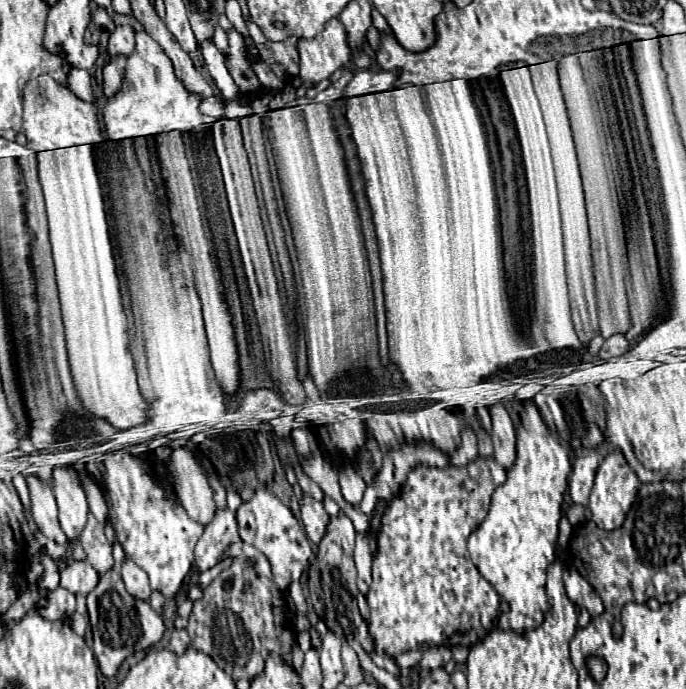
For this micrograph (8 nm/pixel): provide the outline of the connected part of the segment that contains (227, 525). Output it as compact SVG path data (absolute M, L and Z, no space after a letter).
M227 507L217 509L213 521L205 525L205 531L195 547L195 565L199 567L199 571L211 569L229 549L229 545L237 541L241 541L241 537L235 513Z

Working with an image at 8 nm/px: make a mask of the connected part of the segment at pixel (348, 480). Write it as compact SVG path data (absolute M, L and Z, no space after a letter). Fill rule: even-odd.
M343 467L339 471L339 483L341 483L341 491L347 503L351 503L353 507L359 507L363 493L365 493L365 481L355 473L353 467Z

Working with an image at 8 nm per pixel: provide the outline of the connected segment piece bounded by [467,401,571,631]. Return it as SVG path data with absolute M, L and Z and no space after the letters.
M533 401L523 403L521 411L521 427L523 433L517 437L517 459L515 465L507 471L507 481L499 485L491 497L489 515L485 521L471 533L469 537L469 553L471 561L479 569L479 573L497 589L503 601L509 603L511 611L497 619L497 627L515 627L515 631L523 631L523 627L539 627L549 611L549 599L545 593L545 571L547 565L555 559L555 545L559 537L559 521L563 517L561 505L567 489L567 475L571 471L567 447L559 443L555 435L547 429Z

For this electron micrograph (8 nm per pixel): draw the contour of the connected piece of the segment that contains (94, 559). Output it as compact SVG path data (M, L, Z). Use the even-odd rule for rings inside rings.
M89 517L79 541L87 553L87 561L99 571L99 575L105 575L113 567L111 545L105 539L103 525L95 517Z

